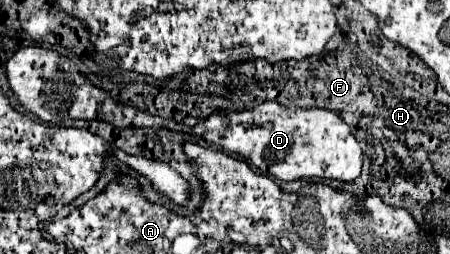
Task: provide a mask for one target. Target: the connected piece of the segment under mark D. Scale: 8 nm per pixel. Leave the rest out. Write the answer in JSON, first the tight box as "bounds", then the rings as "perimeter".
{"bounds":[197,101,363,181],"perimeter":[[[265,101],[265,103],[261,103],[261,107],[255,107],[255,109],[251,109],[251,111],[239,111],[237,115],[233,115],[233,113],[221,113],[221,111],[217,111],[217,113],[213,113],[207,121],[205,121],[205,131],[197,131],[205,141],[209,141],[209,143],[213,143],[213,145],[217,145],[217,147],[221,147],[221,149],[227,149],[227,151],[233,151],[233,153],[237,153],[237,155],[241,155],[241,157],[245,157],[249,163],[253,163],[261,173],[265,173],[265,175],[269,175],[269,177],[275,177],[275,179],[281,179],[281,181],[295,181],[295,179],[337,179],[337,181],[353,181],[353,179],[357,179],[359,177],[359,173],[361,173],[361,165],[363,165],[363,155],[361,155],[361,147],[359,147],[359,143],[357,143],[357,139],[353,137],[353,133],[351,133],[351,129],[339,119],[339,115],[335,115],[335,113],[331,113],[331,111],[327,111],[327,109],[285,109],[285,107],[281,107],[279,103],[273,103],[273,101]]]}

